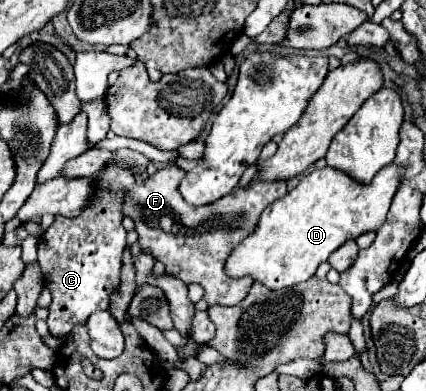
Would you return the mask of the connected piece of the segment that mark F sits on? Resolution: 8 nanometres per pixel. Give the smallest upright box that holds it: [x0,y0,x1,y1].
[123,164,287,306]

